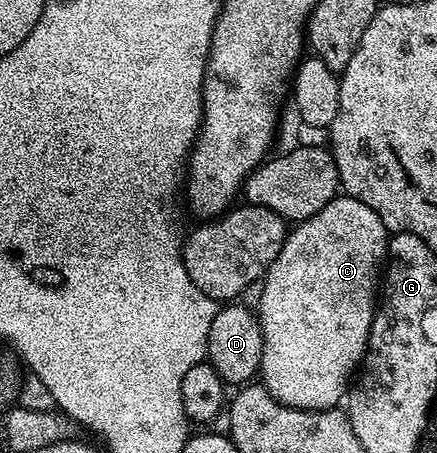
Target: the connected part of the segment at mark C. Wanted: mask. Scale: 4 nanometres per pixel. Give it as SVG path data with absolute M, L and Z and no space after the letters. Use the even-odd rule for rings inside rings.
M347 194L337 195L335 200L331 200L329 204L322 206L322 210L318 210L318 214L299 221L289 231L288 238L284 241L278 258L274 258L274 262L268 267L262 281L264 289L260 292L260 308L258 307L260 329L264 339L262 342L262 362L260 363L258 376L265 390L278 403L284 404L287 408L301 408L307 412L321 412L327 408L337 407L345 399L350 388L350 381L357 369L361 367L364 353L368 350L368 331L372 328L372 318L376 315L378 307L378 272L376 276L376 267L379 264L381 267L385 263L389 239L390 233L385 228L382 218L378 218L378 214L374 210L370 210L370 206L366 206L366 202L358 202L358 198Z

